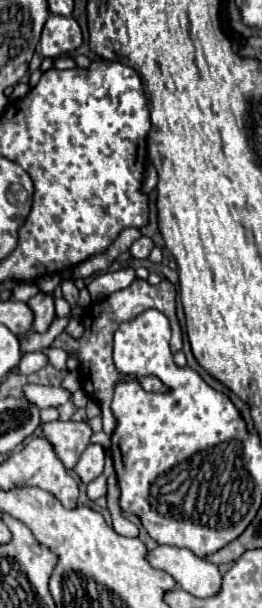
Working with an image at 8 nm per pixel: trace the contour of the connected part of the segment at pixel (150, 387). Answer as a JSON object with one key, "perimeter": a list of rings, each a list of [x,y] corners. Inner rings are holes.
{"perimeter":[[[155,376],[138,378],[141,386],[148,392],[167,392],[168,388]]]}

